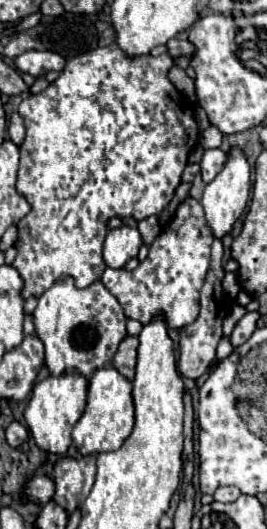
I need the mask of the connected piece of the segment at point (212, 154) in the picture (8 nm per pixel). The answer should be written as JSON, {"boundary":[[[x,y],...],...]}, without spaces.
{"boundary":[[[207,149],[203,159],[201,159],[203,181],[211,183],[217,177],[217,173],[225,167],[225,161],[227,161],[227,153],[225,151],[221,151],[221,149]]]}

